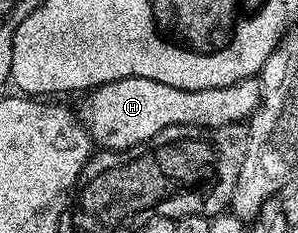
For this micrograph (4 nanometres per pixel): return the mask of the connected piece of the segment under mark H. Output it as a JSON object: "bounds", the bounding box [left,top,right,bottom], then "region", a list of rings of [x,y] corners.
{"bounds":[76,76,262,150],"region":[[[133,76],[102,84],[82,98],[82,105],[76,108],[76,115],[82,121],[82,126],[90,135],[91,141],[102,150],[121,150],[148,142],[148,138],[160,134],[160,130],[168,130],[168,126],[219,128],[249,121],[259,102],[262,101],[262,86],[255,77],[249,76],[240,82],[232,82],[232,86],[220,86],[208,90],[180,90],[176,86],[168,86],[152,78]]]}

